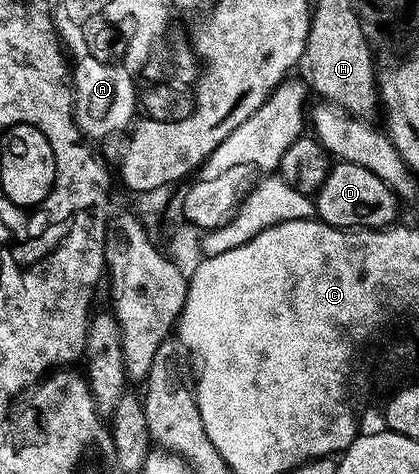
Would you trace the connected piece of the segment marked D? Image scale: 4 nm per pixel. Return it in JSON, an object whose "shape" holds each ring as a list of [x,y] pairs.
{"shape":[[[337,161],[331,167],[322,184],[322,188],[314,195],[316,203],[315,217],[327,226],[338,226],[341,228],[387,228],[397,221],[396,205],[398,199],[392,187],[388,186],[370,168],[362,168],[358,164]]]}

